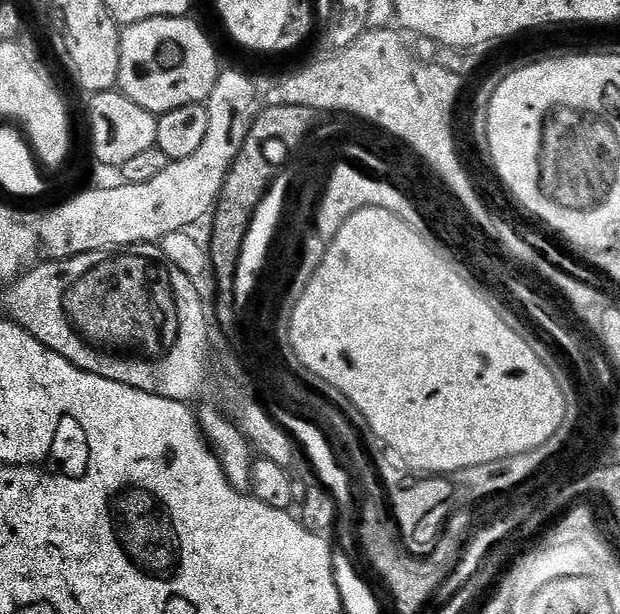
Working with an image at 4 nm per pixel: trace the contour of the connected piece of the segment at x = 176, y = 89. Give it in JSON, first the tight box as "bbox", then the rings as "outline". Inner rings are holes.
{"bbox":[117,16,220,115],"outline":[[[189,16],[157,17],[135,25],[127,25],[121,30],[120,75],[117,88],[128,99],[132,99],[132,103],[144,107],[144,111],[161,115],[210,100],[210,93],[214,89],[214,84],[218,82],[220,72],[218,53],[214,50],[213,43],[206,38],[205,31],[190,20]]]}

